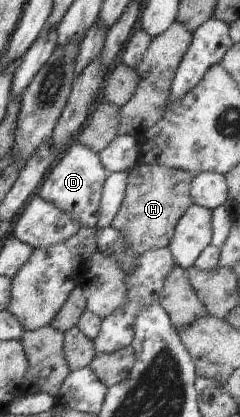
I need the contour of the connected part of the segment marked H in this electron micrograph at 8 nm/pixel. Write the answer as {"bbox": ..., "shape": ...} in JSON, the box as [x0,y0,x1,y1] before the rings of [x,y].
{"bbox":[111,161,195,256],"shape":[[[139,161],[129,170],[121,209],[111,223],[113,229],[125,235],[129,253],[139,256],[151,249],[168,247],[177,222],[189,206],[195,204],[190,192],[193,177],[193,173],[185,170],[145,165]]]}

